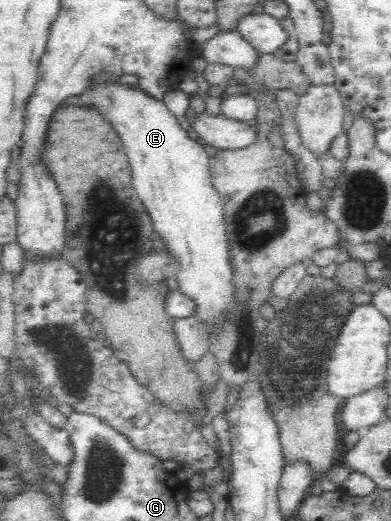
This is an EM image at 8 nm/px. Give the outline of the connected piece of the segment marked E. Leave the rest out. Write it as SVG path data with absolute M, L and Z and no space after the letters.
M97 71L89 80L88 87L85 89L84 97L88 104L91 104L95 107L100 115L107 120L114 131L121 137L123 144L125 144L124 148L127 148L127 156L129 156L129 164L131 164L131 170L133 170L133 188L135 188L135 192L139 194L139 198L143 200L143 204L145 204L145 208L149 210L149 214L151 214L151 220L153 220L153 226L155 226L155 231L158 232L159 236L161 236L165 241L167 241L167 249L171 249L171 253L175 253L179 259L181 259L181 270L179 270L179 274L177 274L177 282L178 282L178 290L183 294L187 294L191 299L196 301L195 312L193 314L197 315L197 317L201 317L201 319L205 319L207 323L209 323L209 328L212 326L212 322L219 316L222 315L230 306L233 306L233 287L231 287L230 276L232 275L232 270L230 270L229 264L229 255L228 255L228 240L225 232L225 218L224 212L222 209L222 201L221 197L217 195L215 189L211 185L211 174L209 171L210 166L210 158L205 150L204 145L200 145L197 141L191 139L179 122L177 118L167 109L167 106L163 103L163 99L157 99L149 93L143 91L143 89L136 85L127 85L121 84L121 80L119 77L107 77L105 75L105 71Z

